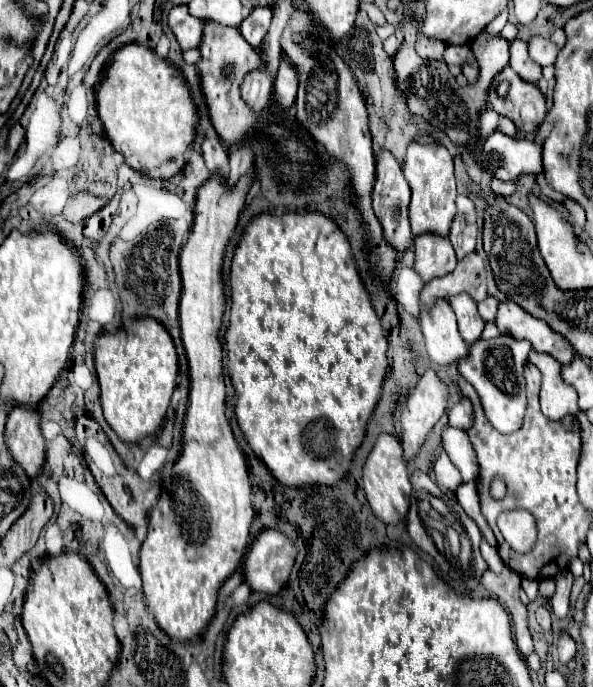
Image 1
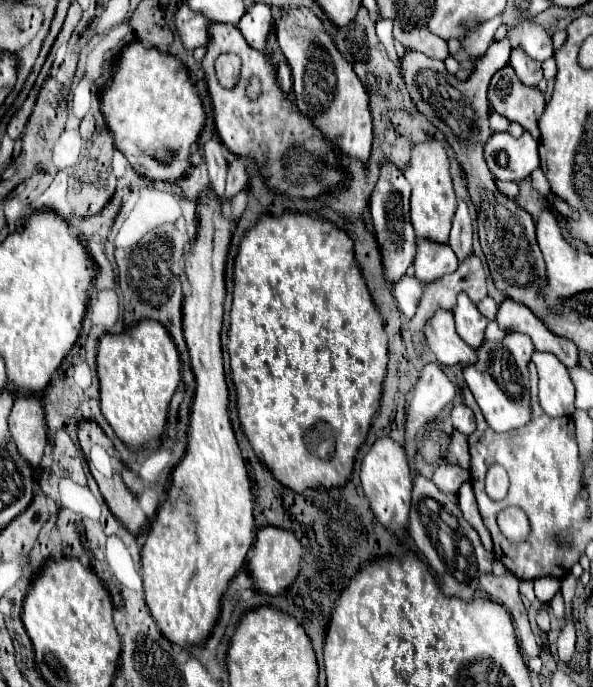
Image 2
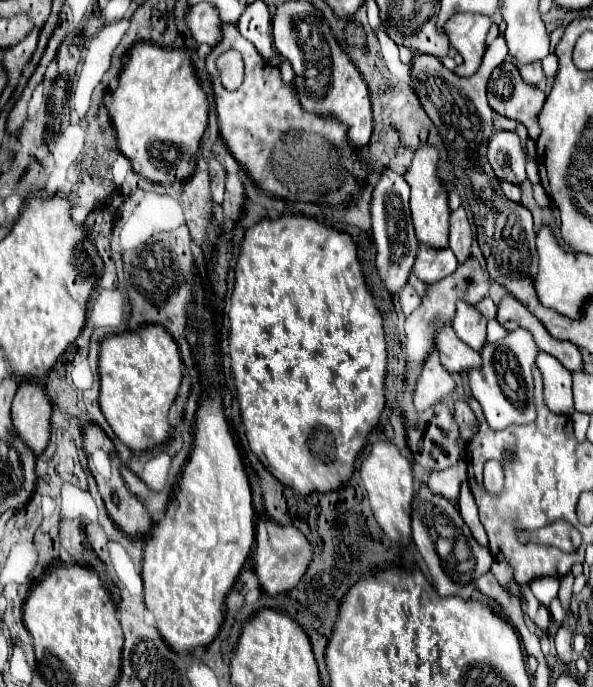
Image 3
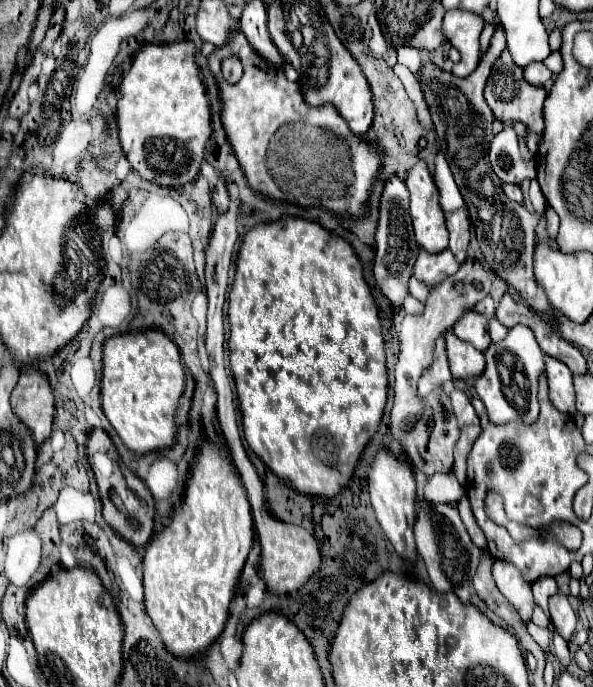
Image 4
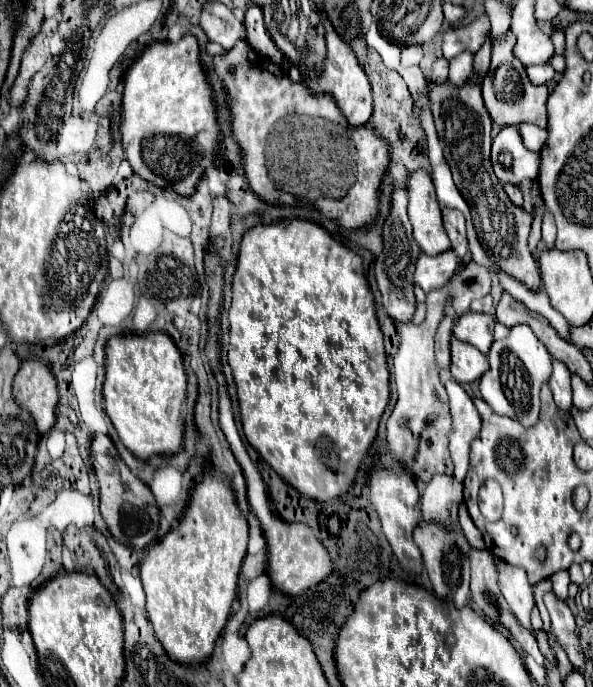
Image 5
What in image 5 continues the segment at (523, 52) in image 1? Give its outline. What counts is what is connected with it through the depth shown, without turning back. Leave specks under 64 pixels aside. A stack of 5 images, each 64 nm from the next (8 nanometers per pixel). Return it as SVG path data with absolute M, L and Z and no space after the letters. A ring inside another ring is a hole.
M530 64L530 66L526 66L526 72L534 84L548 84L556 76L556 72L550 64Z

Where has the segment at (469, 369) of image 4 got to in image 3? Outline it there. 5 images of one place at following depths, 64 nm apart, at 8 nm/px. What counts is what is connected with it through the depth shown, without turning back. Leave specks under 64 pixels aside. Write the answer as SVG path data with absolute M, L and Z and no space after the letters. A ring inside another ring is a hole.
M448 324L448 328L444 328L444 332L440 332L440 336L436 336L434 346L440 348L440 360L444 360L444 366L448 368L448 372L462 374L462 372L482 366L480 352L476 352L468 344L464 344L456 336L456 332L452 330L450 324Z

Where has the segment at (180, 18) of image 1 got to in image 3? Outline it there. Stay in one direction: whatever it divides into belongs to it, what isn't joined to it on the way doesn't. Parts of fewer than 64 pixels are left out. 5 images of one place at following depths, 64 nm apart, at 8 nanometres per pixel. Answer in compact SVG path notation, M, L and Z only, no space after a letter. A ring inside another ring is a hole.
M200 2L190 8L186 16L186 24L198 44L210 44L216 46L220 42L220 28L222 20L218 16L218 10L210 2Z

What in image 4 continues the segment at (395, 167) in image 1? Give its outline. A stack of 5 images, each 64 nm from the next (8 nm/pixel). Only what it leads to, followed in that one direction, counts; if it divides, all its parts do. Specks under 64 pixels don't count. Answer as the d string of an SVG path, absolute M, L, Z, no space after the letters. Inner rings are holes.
M392 176L382 194L380 202L380 220L376 230L376 260L374 260L374 278L382 290L382 294L390 300L390 306L404 308L404 298L408 296L408 280L412 276L412 268L418 256L418 244L414 240L414 230L408 214L408 188L406 184Z

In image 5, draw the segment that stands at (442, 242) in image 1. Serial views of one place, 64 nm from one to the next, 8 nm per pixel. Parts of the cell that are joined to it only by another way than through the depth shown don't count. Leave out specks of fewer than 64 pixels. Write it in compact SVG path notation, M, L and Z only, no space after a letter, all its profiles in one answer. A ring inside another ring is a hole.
M446 250L436 256L420 254L414 270L414 282L424 290L430 292L434 288L442 288L458 270L460 258L454 250Z

